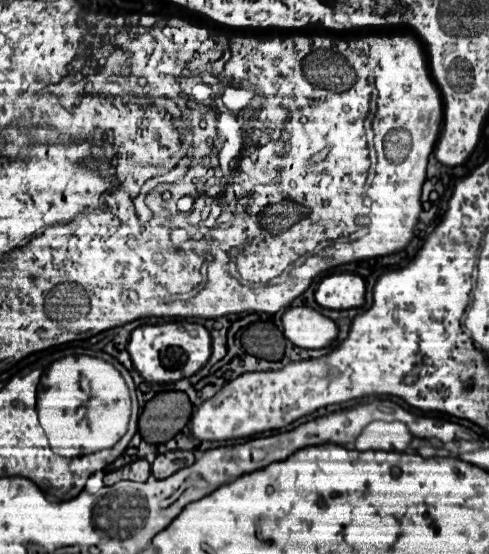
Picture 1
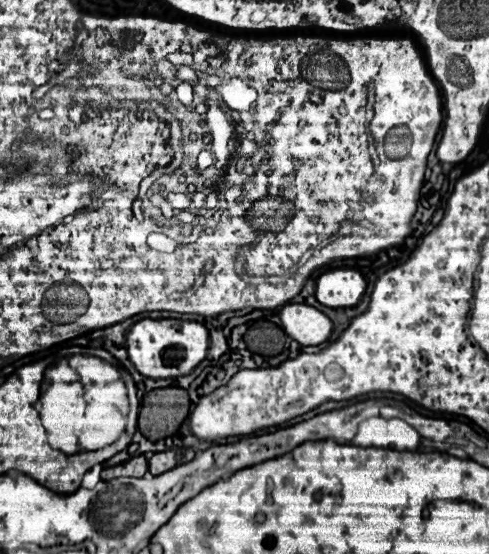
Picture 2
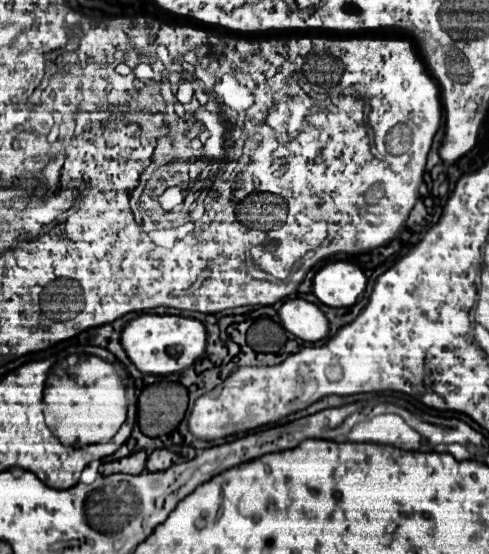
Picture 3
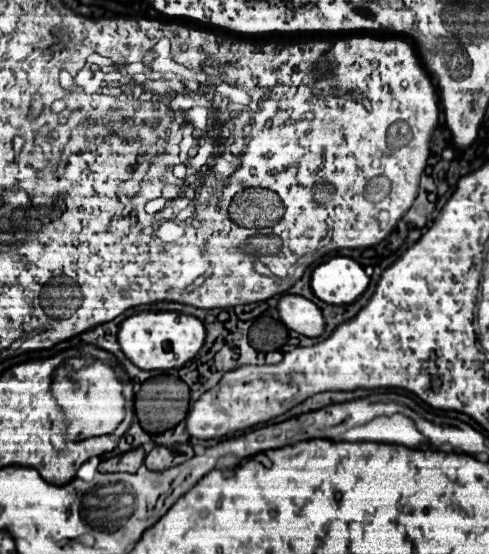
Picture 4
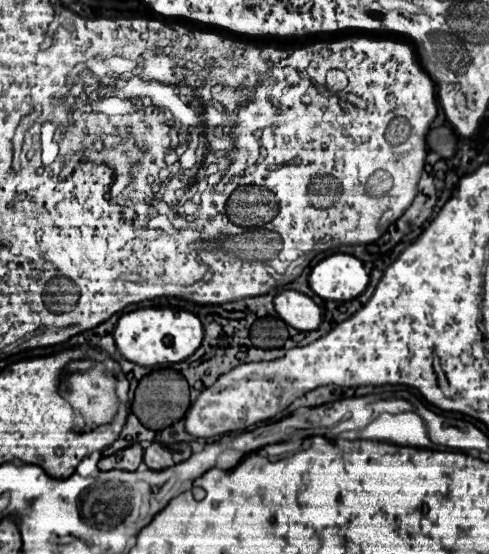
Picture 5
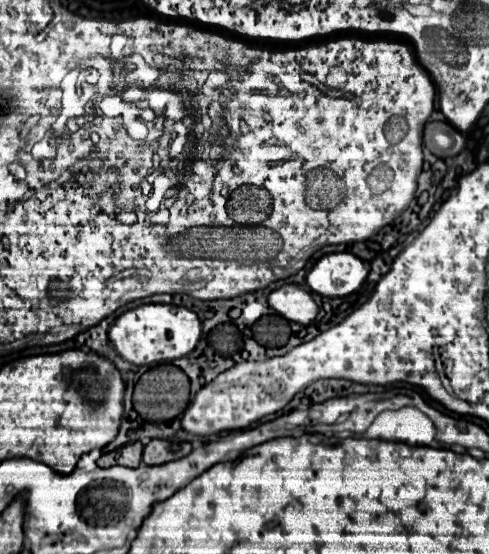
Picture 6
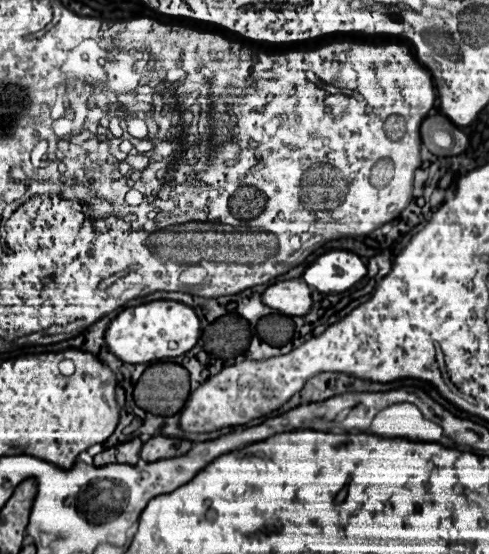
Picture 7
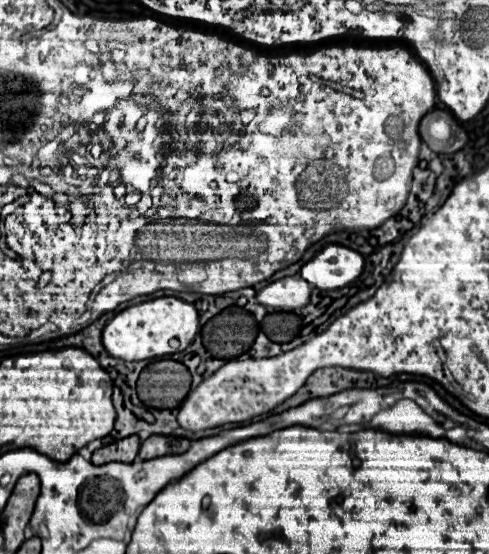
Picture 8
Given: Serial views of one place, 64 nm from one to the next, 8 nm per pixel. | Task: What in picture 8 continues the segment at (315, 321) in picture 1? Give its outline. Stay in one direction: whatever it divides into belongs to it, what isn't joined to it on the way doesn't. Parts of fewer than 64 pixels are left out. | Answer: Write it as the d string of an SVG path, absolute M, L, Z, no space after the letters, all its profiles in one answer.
M286 276L258 290L256 300L258 304L274 308L274 310L294 312L296 308L302 308L308 302L310 290L312 288L306 280L296 278L296 276Z

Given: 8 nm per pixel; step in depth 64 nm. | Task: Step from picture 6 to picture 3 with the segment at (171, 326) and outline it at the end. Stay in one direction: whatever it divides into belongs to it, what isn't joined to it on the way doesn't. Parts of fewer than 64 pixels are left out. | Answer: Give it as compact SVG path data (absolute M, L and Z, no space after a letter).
M142 314L130 320L120 338L132 364L144 374L172 374L190 368L206 348L206 328L200 320L184 316Z

